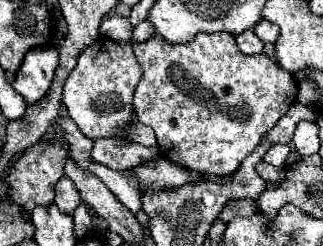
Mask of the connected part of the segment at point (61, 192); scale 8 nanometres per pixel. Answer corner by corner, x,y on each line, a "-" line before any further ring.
62,177
58,183
56,183
56,197
54,197
54,203
68,215
74,213
74,209
82,203
80,201
80,195
78,195
78,189
74,189
74,183
68,179
68,177

